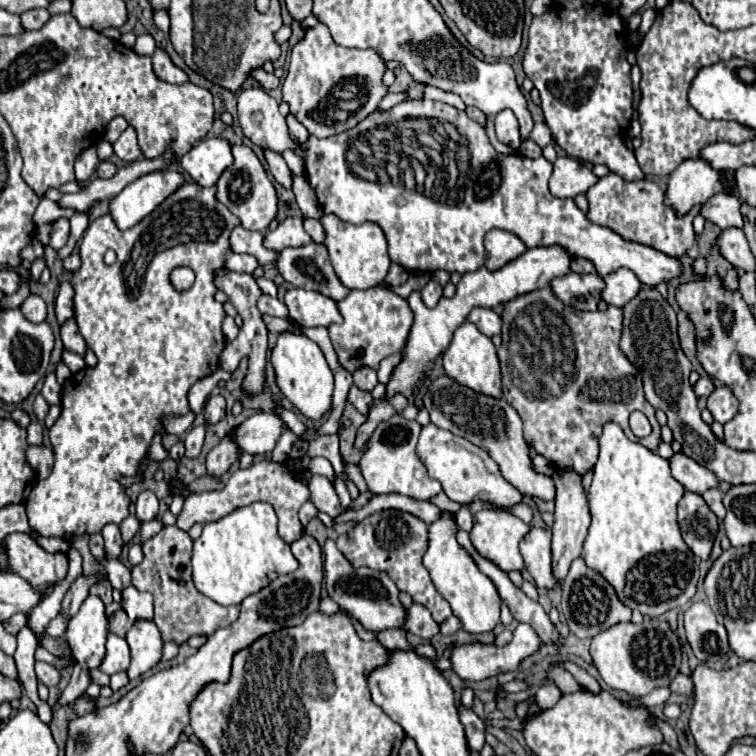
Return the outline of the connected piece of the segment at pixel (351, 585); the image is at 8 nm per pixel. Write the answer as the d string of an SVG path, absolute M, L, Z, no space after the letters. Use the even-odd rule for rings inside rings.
M326 540L322 550L324 550L324 588L344 614L356 618L366 630L374 632L402 626L404 608L398 602L398 588L384 572L376 572L366 566L354 568L336 548L334 540Z

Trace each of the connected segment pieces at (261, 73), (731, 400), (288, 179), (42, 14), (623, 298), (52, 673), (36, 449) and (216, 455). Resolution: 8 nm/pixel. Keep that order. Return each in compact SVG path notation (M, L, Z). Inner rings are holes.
M254 68L254 70L250 72L250 76L252 76L254 80L258 80L260 86L266 88L266 90L274 90L274 88L278 88L278 84L280 84L280 80L278 80L274 74L268 74L264 68Z
M726 386L724 388L716 388L708 396L708 410L712 412L716 422L724 424L724 422L734 418L734 412L738 412L738 400L730 392L730 388L726 388Z
M264 150L264 156L266 156L268 168L270 168L272 176L276 178L276 182L282 184L286 190L290 190L290 188L292 188L292 176L290 176L292 172L290 172L286 160L284 160L280 154L276 154L276 152L266 152L266 150Z
M34 8L34 10L28 10L28 12L24 12L20 16L24 30L38 30L38 28L42 28L46 24L48 18L50 18L50 14L44 8Z
M620 268L608 276L602 278L604 280L604 290L600 292L602 300L610 306L618 306L622 308L626 302L630 302L638 290L642 288L642 282L634 276L634 272Z
M36 662L36 678L38 682L42 682L44 686L56 686L58 680L60 680L60 674L58 670L52 666L52 664L46 664L46 662Z
M28 446L26 448L26 460L36 472L38 478L46 478L52 472L54 466L54 454L52 450L46 450L44 446Z
M222 440L216 448L208 452L206 470L210 476L222 476L228 472L234 460L238 460L238 456L234 456L234 444L230 444L230 440Z

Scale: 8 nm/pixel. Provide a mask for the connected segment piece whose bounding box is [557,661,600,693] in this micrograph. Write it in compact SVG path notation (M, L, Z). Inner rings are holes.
M564 661L561 663L557 663L557 666L569 671L574 676L579 685L585 690L594 693L598 693L600 691L600 686L598 682L592 676L590 676L583 668L579 667L575 663L571 661Z

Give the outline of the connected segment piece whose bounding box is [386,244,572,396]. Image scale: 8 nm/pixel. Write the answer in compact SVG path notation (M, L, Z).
M554 244L554 246L536 246L526 250L522 256L518 256L516 260L508 262L504 268L500 270L486 270L484 266L468 272L462 276L458 288L456 288L456 296L454 298L440 298L436 308L428 308L422 302L420 292L414 290L408 296L408 304L414 312L414 324L410 328L410 336L408 336L408 346L404 350L404 358L402 362L396 366L390 382L388 382L388 396L392 396L394 392L402 392L404 396L412 394L414 386L418 384L418 380L422 378L422 374L426 370L432 368L434 358L444 352L452 340L454 330L466 320L466 316L470 314L472 308L482 306L482 308L494 308L498 304L504 304L520 294L538 290L538 288L546 288L550 284L552 278L564 276L570 272L570 262L572 256L568 254L566 248Z

